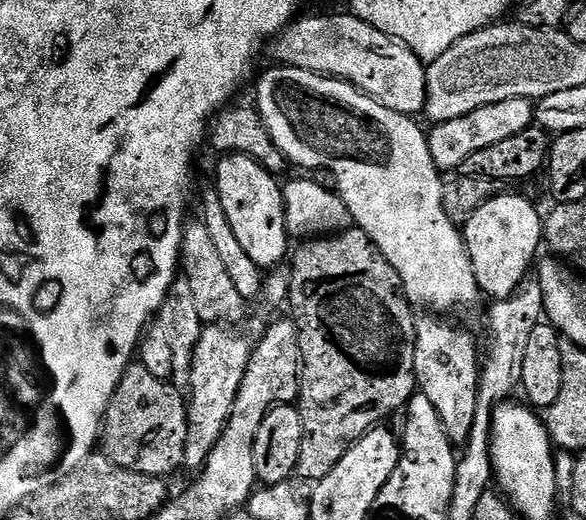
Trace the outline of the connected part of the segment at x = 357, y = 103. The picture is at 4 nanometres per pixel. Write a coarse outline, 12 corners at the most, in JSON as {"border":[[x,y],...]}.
{"border":[[272,66],[257,106],[327,166],[412,300],[481,299],[428,132],[344,79]]}

